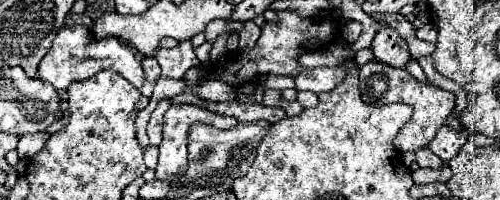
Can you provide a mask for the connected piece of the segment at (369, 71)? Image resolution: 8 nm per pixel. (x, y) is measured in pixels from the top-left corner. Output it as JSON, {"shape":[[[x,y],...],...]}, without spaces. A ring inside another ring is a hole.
{"shape":[[[370,61],[364,67],[360,67],[360,91],[362,91],[362,99],[368,104],[408,103],[414,107],[412,119],[400,129],[400,133],[394,139],[396,149],[402,153],[424,149],[430,143],[430,139],[434,139],[436,131],[446,123],[448,115],[452,113],[452,109],[456,105],[454,93],[432,87],[428,83],[420,83],[408,71],[398,69],[398,67],[390,67],[380,61]]]}

